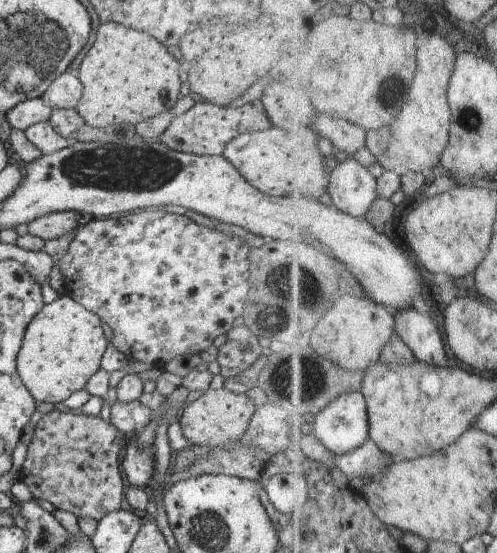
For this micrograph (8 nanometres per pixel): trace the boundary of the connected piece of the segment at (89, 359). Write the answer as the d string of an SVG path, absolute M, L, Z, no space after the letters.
M62 292L27 327L16 360L19 378L36 401L63 402L100 369L107 344L108 333L100 317Z

